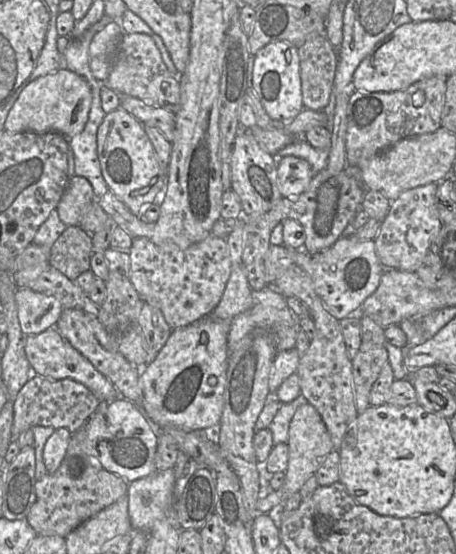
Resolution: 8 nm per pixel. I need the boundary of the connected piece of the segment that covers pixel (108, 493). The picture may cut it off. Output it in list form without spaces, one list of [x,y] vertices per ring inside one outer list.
[[[81,428],[72,434],[58,469],[36,480],[36,501],[26,521],[37,535],[65,538],[82,522],[125,496],[127,492],[126,480],[105,470],[96,458],[83,451],[77,438],[80,430]]]

